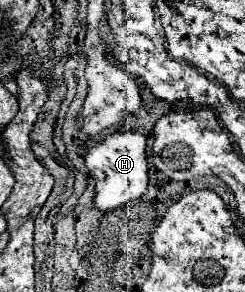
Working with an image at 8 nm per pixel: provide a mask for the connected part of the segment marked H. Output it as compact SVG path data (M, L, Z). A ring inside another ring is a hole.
M126 131L126 133L116 133L106 137L102 143L98 143L86 153L84 163L96 181L94 203L102 211L122 207L130 201L136 201L136 197L140 199L146 193L146 187L148 187L146 139L136 139L136 131Z

